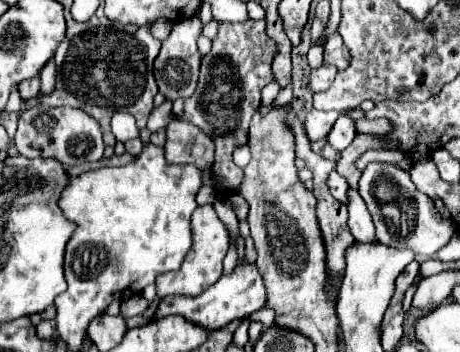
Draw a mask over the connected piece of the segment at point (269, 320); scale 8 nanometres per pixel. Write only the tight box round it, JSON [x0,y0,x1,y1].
[249,307,275,326]

